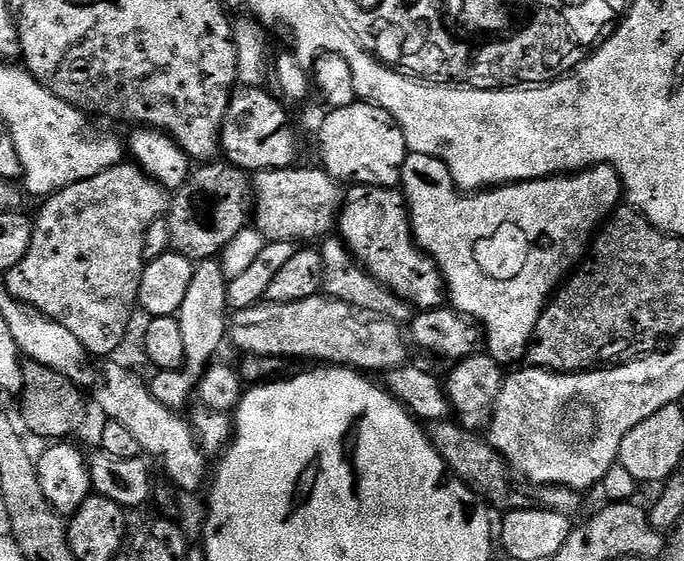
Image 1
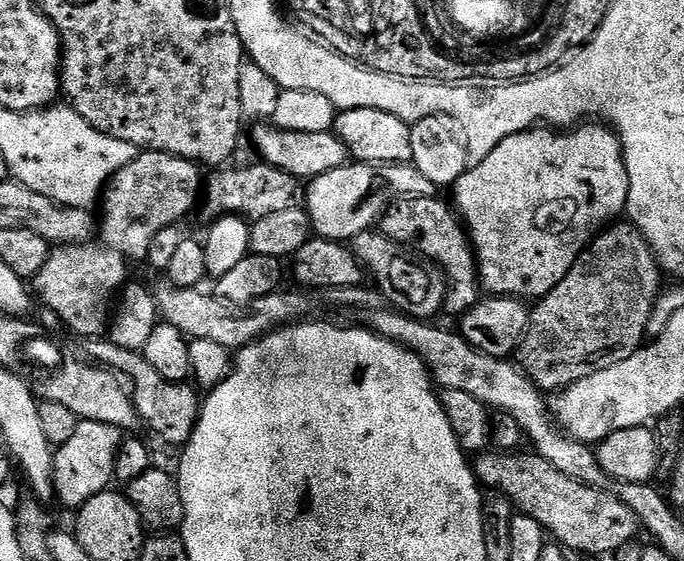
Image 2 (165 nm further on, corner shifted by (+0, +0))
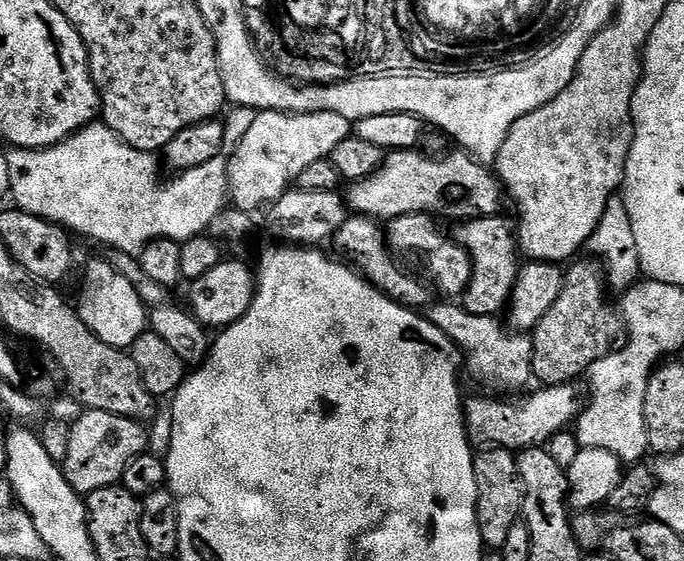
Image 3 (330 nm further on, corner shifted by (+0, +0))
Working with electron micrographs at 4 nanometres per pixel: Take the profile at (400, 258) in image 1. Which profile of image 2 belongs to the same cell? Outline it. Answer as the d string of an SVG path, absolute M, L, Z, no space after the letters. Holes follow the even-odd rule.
M435 195L403 196L402 198L398 198L395 202L388 205L388 209L378 221L378 228L385 236L391 238L395 244L401 246L417 244L421 252L419 255L421 257L429 256L424 258L434 262L444 271L449 289L444 296L443 311L445 313L449 312L453 318L459 318L465 316L482 298L480 268L476 265L476 254L472 250L472 241L468 239L463 220L460 219L459 215L447 203L444 205L442 201L436 199Z

